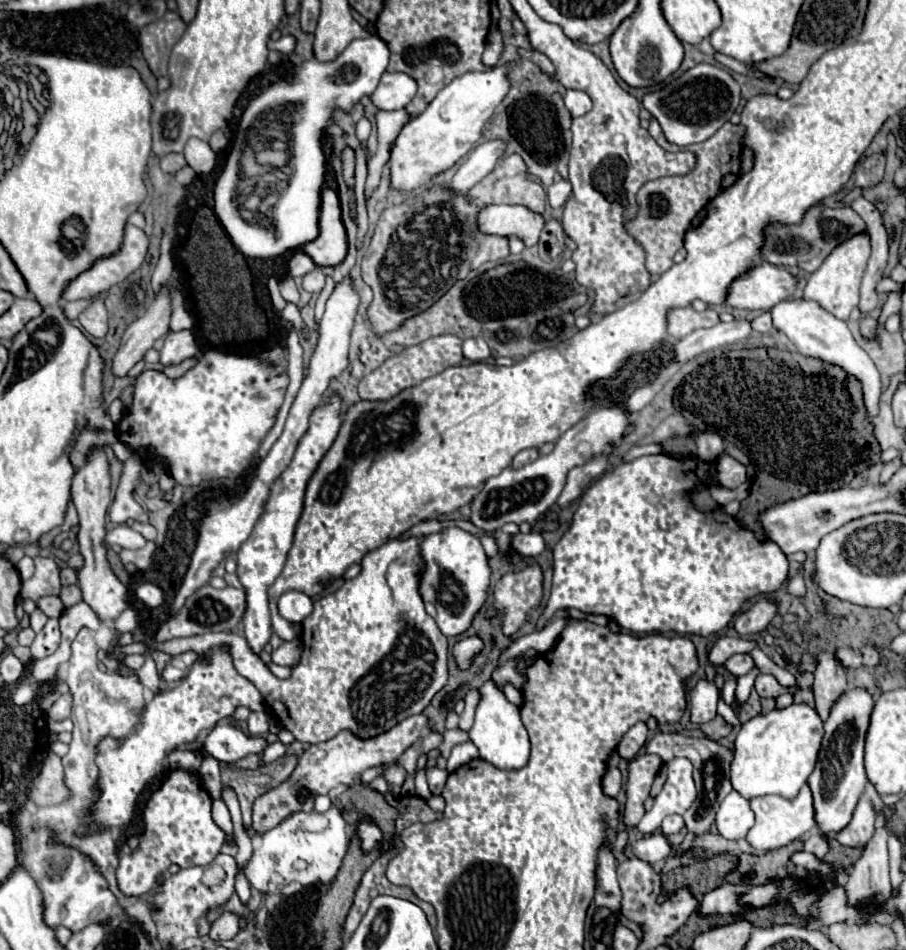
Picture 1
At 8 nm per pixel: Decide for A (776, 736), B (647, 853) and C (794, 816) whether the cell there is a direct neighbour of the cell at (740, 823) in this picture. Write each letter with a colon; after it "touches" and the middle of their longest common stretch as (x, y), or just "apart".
A: touches (742, 795)
B: apart
C: touches (753, 818)

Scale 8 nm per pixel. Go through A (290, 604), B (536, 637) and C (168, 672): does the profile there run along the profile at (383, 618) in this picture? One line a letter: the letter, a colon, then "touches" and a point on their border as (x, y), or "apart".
A: touches (310, 612)
B: apart
C: touches (187, 651)

